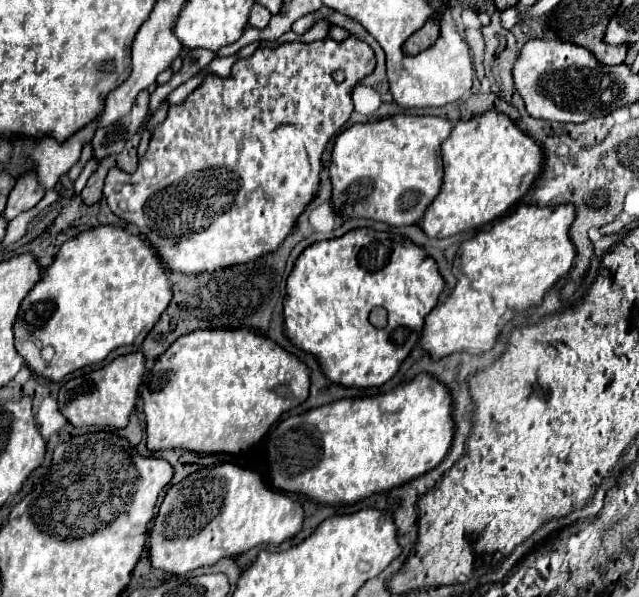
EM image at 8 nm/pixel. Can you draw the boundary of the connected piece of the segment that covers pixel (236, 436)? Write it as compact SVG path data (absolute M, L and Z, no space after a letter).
M241 327L241 329L197 329L191 331L187 335L181 335L157 361L155 367L147 373L143 387L141 387L141 401L143 401L143 411L147 417L147 447L151 451L159 451L159 449L187 449L187 451L195 451L195 453L245 453L247 449L251 449L253 445L257 445L265 433L271 429L271 425L287 411L299 407L307 397L309 397L309 387L311 387L311 371L309 367L295 357L293 353L285 351L281 345L277 345L273 339Z

